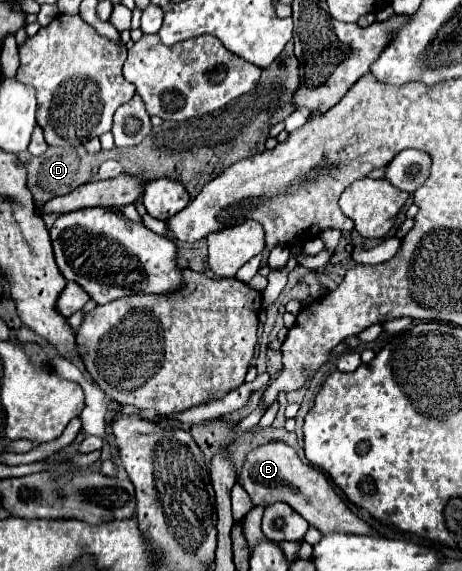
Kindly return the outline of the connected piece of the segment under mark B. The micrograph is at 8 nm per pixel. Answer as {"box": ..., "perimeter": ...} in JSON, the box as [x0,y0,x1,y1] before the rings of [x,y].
{"box":[239,440,371,534],"perimeter":[[[271,440],[263,446],[253,448],[243,462],[243,468],[239,474],[239,484],[247,490],[253,504],[267,506],[273,502],[285,502],[295,512],[299,512],[311,526],[319,528],[321,534],[325,534],[325,532],[369,534],[371,532],[371,528],[363,520],[359,520],[345,506],[345,502],[335,494],[335,490],[331,488],[325,474],[311,464],[303,464],[301,458],[297,456],[297,452],[285,442]]]}

